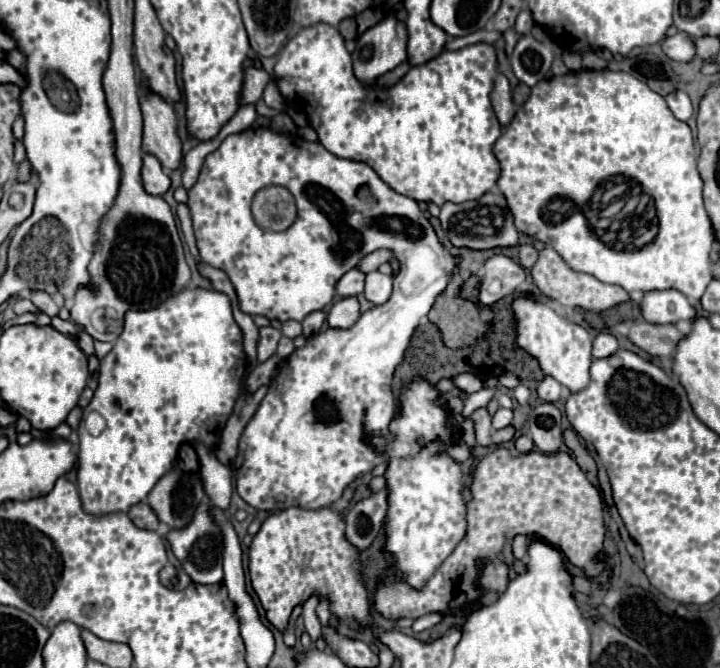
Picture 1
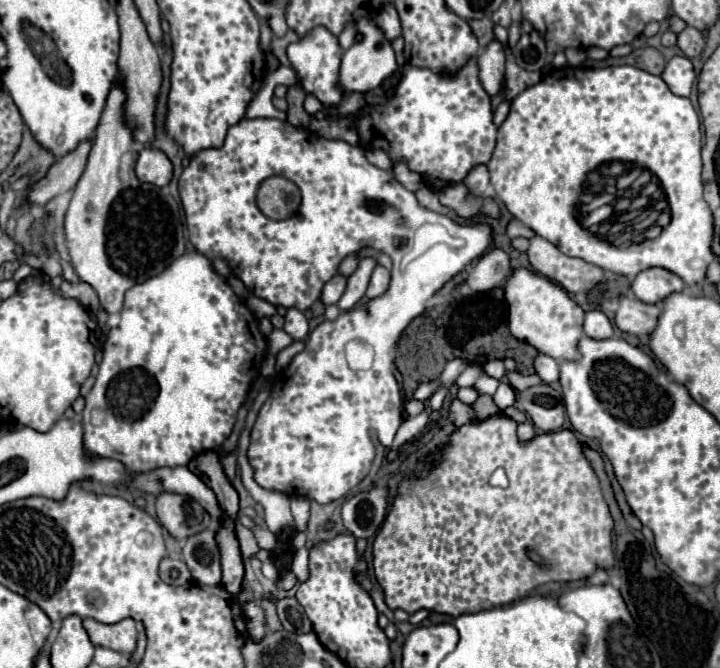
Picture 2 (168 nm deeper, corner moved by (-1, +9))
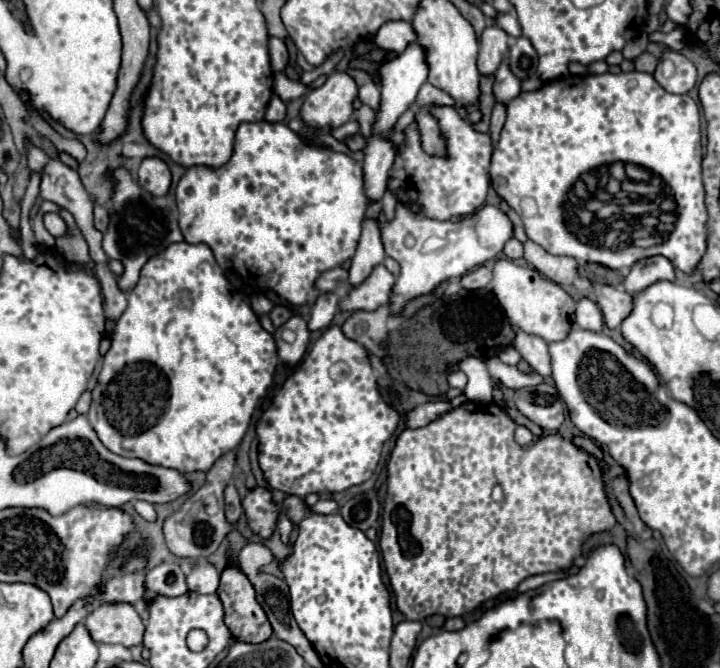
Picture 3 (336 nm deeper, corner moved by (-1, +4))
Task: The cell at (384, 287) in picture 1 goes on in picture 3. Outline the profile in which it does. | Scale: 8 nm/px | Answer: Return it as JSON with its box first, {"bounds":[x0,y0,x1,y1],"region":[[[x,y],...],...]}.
{"bounds":[340,265,394,311],"region":[[[376,265],[370,277],[360,287],[348,289],[348,293],[340,299],[340,305],[346,311],[356,311],[356,309],[374,311],[380,305],[388,303],[392,285],[394,285],[394,275],[384,265]]]}

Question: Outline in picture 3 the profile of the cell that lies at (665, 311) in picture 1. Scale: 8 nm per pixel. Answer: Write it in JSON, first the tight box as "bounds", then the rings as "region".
{"bounds":[624,257,674,295],"region":[[[650,257],[644,261],[638,261],[628,277],[624,279],[624,289],[630,295],[636,295],[644,291],[648,285],[654,285],[656,281],[674,281],[674,267],[666,257]]]}

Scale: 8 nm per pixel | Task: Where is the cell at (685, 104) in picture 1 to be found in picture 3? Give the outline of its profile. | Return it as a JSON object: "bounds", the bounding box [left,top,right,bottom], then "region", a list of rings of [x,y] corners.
{"bounds":[654,51,696,95],"region":[[[666,51],[654,71],[656,81],[668,91],[684,95],[696,85],[696,67],[694,63],[678,51]]]}

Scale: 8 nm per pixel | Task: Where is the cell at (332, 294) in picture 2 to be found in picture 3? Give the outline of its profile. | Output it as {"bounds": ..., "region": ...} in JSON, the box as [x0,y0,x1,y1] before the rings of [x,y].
{"bounds":[308,293,338,331],"region":[[[320,293],[316,303],[310,309],[310,321],[308,321],[308,329],[316,331],[322,327],[328,327],[334,313],[338,311],[338,295],[336,293]]]}

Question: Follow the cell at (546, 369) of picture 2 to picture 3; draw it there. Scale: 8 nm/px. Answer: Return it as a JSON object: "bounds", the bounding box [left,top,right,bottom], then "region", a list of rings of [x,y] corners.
{"bounds":[514,331,552,377],"region":[[[516,331],[514,343],[516,343],[514,345],[516,351],[522,355],[522,359],[526,359],[530,363],[530,367],[536,373],[540,373],[542,377],[552,375],[552,361],[550,361],[550,355],[548,355],[548,345],[540,337]]]}

